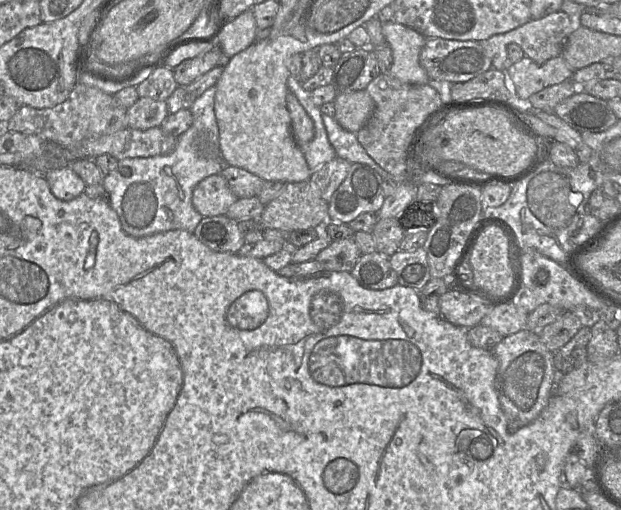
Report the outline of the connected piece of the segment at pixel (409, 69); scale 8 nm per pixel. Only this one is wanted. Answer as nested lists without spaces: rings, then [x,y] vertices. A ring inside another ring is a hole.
[[[393,21],[382,23],[382,32],[393,56],[389,73],[384,74],[404,83],[428,84],[430,78],[419,62],[420,52],[427,38],[416,30]]]

